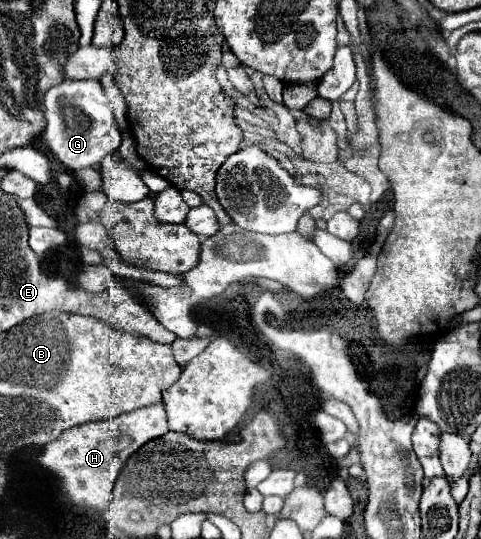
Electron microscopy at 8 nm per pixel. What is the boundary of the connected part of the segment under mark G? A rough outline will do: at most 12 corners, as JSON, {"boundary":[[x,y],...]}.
{"boundary":[[101,81],[45,93],[45,143],[67,169],[117,153]]}

